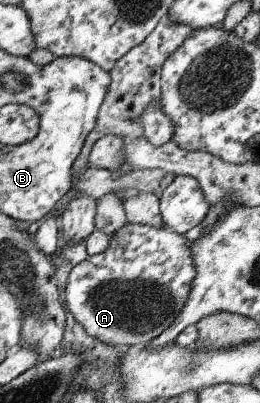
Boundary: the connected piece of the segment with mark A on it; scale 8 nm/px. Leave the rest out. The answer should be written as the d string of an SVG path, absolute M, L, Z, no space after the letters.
M126 223L110 236L105 251L87 256L71 268L63 291L65 307L89 337L113 348L134 344L143 346L171 326L188 299L195 278L190 249L189 241L166 227Z

